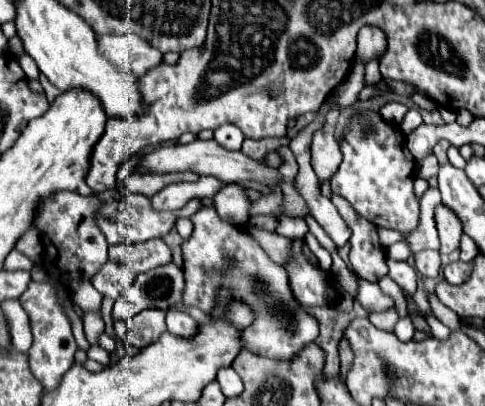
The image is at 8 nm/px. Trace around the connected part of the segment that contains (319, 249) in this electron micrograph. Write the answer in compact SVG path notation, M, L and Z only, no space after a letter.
M309 232L307 234L307 242L309 242L309 248L313 250L313 254L319 258L319 262L321 262L321 266L325 268L325 270L331 270L331 266L333 266L333 260L331 260L331 254L317 242L317 238Z

